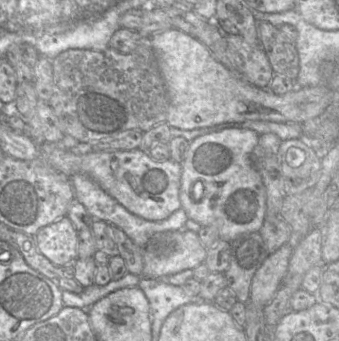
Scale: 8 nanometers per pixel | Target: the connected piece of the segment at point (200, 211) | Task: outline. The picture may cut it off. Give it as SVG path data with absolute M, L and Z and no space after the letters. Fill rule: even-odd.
M226 128L205 134L191 141L187 155L181 164L182 173L179 189L181 208L188 219L201 226L217 230L221 240L232 242L239 236L258 232L266 217L266 190L258 170L252 165L250 155L259 140L259 134L250 129ZM201 182L204 187L202 198L194 200L193 187Z

